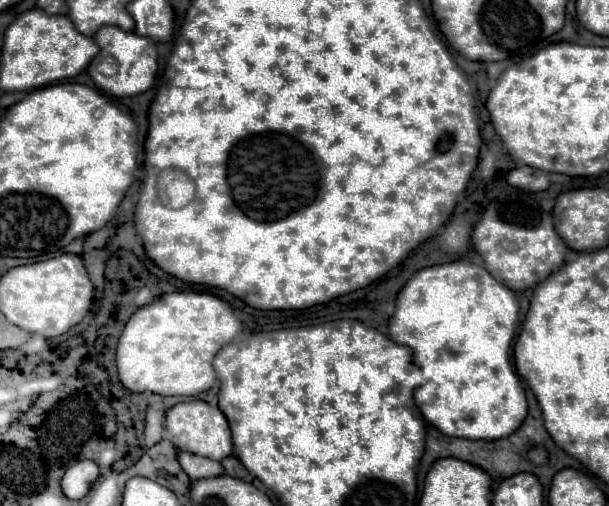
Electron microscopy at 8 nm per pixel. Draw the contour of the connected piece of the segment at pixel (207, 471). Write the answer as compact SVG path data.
M179 452L177 460L181 464L181 468L185 470L185 474L191 480L199 480L199 478L211 478L211 476L221 476L223 474L223 466L221 462L203 458L203 456L195 456L191 452Z

